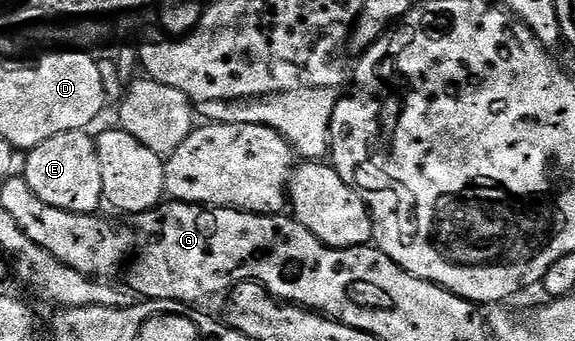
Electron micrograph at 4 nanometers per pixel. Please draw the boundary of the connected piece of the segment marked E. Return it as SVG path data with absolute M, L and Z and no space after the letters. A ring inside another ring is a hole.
M87 131L58 134L27 153L28 161L24 164L22 175L25 182L30 186L30 190L34 190L34 194L38 194L38 198L42 198L42 202L46 202L50 206L58 206L67 212L92 214L99 209L96 207L102 204L104 200L102 170L98 162L95 139L91 135L88 137L88 135Z

